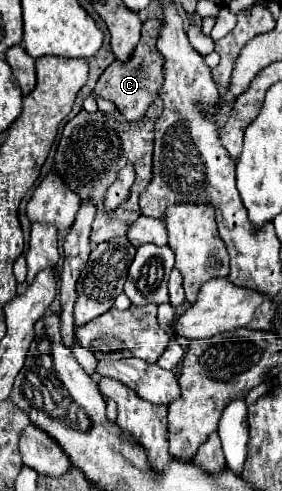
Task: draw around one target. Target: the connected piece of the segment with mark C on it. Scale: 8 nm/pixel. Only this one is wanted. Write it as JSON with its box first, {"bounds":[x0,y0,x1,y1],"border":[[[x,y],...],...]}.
{"bounds":[95,19,163,121],"border":[[[149,19],[147,23],[143,23],[143,29],[141,29],[141,41],[137,43],[131,59],[127,63],[119,63],[119,61],[113,61],[105,71],[103,75],[99,77],[97,85],[95,85],[95,91],[111,101],[123,115],[127,121],[139,121],[143,117],[143,113],[147,111],[147,107],[151,105],[151,101],[155,101],[155,97],[159,95],[159,89],[163,85],[163,57],[159,55],[155,43],[157,43],[157,37],[159,37],[159,25],[161,21],[157,19]]]}

